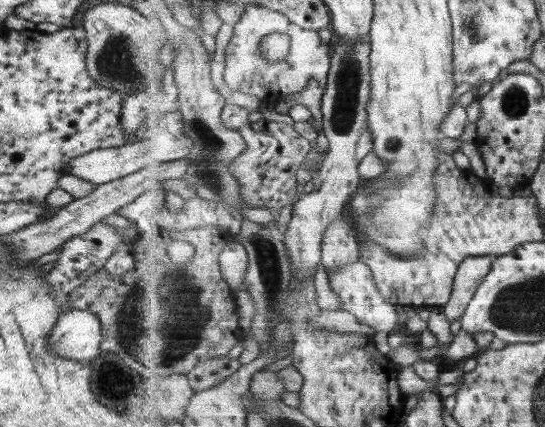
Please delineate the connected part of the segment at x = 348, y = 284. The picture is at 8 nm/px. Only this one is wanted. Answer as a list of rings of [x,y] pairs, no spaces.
[[[356,262],[339,268],[338,272],[327,273],[333,293],[339,295],[341,299],[342,309],[355,315],[360,323],[373,327],[377,332],[386,332],[388,335],[397,327],[397,324],[402,322],[402,317],[395,304],[387,302],[387,299],[379,292],[378,283],[369,265]]]

